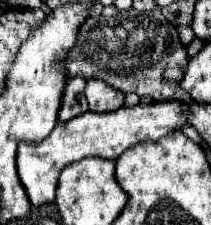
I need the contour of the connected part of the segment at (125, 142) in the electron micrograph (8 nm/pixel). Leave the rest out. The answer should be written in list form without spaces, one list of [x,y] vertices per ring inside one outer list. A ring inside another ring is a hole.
[[[151,102],[151,104],[137,104],[137,106],[123,106],[111,114],[95,114],[85,112],[81,116],[71,118],[69,122],[57,122],[53,132],[43,138],[41,142],[19,142],[17,150],[17,174],[19,180],[31,200],[33,206],[49,204],[55,200],[55,188],[59,180],[59,172],[79,158],[85,156],[99,156],[107,160],[115,160],[121,152],[135,146],[143,140],[159,140],[169,136],[175,130],[181,130],[189,124],[191,106],[187,102]]]

